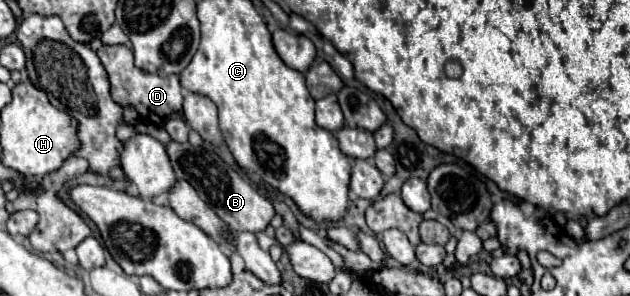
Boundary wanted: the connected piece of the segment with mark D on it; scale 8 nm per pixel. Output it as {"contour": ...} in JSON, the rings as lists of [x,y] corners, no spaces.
{"contour":[[[102,45],[96,55],[100,57],[112,85],[112,99],[122,107],[138,111],[142,123],[154,123],[162,127],[168,119],[182,117],[182,85],[176,75],[150,75],[134,67],[132,49],[126,45]]]}

